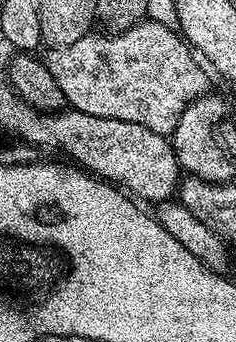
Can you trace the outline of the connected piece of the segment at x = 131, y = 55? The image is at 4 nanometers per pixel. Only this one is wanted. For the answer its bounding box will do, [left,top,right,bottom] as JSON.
[47,20,209,136]

